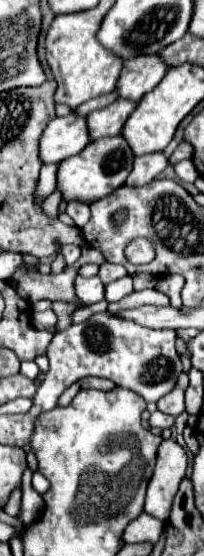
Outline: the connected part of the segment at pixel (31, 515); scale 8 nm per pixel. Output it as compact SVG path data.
M26 470L24 478L22 478L22 514L20 514L20 522L22 524L32 524L38 520L42 508L44 508L44 498L42 494L38 494L32 488L32 472Z

